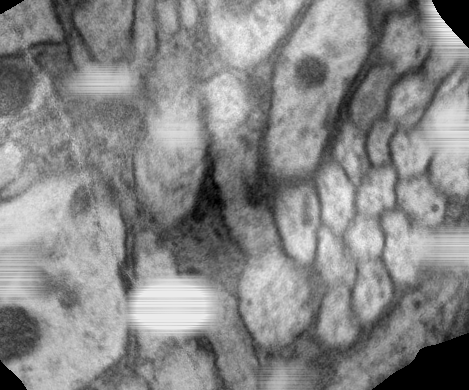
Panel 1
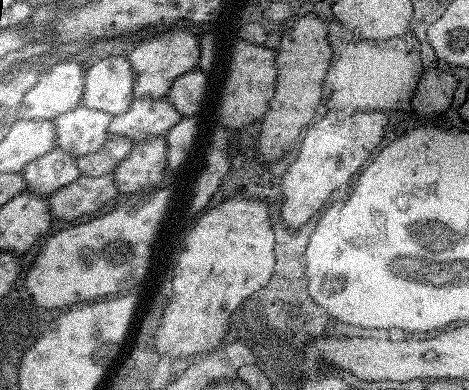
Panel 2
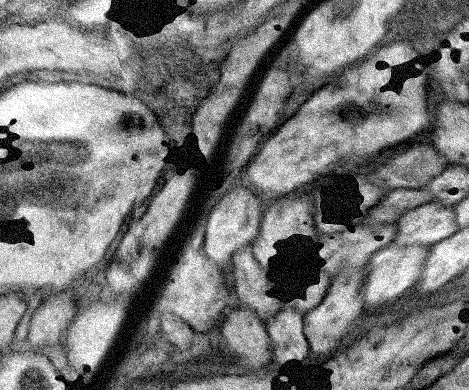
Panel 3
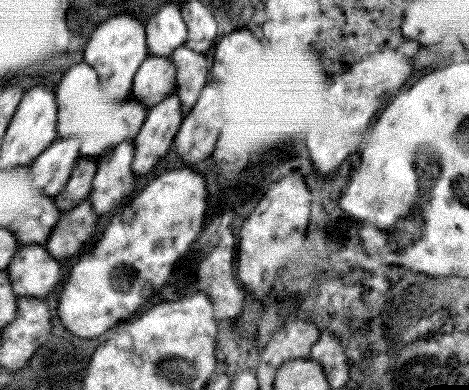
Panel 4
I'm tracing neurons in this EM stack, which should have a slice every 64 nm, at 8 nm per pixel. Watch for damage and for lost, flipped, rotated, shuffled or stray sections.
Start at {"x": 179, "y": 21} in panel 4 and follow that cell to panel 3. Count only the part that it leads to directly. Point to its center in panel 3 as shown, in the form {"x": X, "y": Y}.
{"x": 292, "y": 346}

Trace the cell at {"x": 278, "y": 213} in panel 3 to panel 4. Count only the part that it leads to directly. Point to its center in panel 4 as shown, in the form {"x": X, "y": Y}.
{"x": 162, "y": 122}

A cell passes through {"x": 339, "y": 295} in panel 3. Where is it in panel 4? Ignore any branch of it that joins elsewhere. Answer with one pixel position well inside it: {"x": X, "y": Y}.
{"x": 117, "y": 45}

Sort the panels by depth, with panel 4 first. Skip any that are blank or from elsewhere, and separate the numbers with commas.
4, 1, 2, 3

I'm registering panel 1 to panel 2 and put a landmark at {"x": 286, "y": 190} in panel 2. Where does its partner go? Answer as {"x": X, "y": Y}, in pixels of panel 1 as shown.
{"x": 165, "y": 244}

